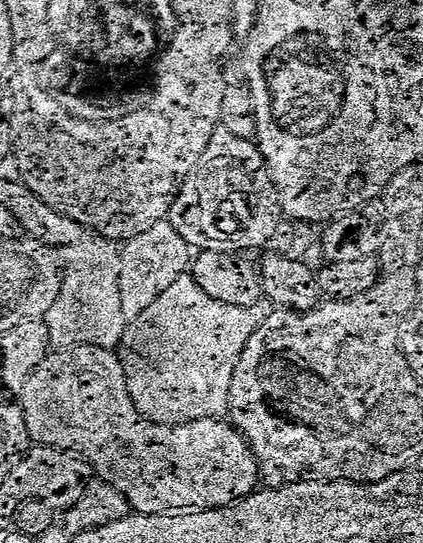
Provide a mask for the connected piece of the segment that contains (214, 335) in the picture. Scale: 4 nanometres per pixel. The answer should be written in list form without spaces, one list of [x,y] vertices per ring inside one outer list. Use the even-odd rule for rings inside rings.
[[[193,276],[176,279],[176,283],[172,283],[172,287],[144,311],[144,315],[127,324],[126,334],[122,337],[120,360],[126,372],[128,391],[143,418],[155,421],[157,425],[183,425],[200,419],[225,418],[230,412],[230,388],[236,363],[240,363],[248,339],[252,339],[267,316],[265,304],[232,307],[228,303],[216,303],[216,299],[200,291]]]

